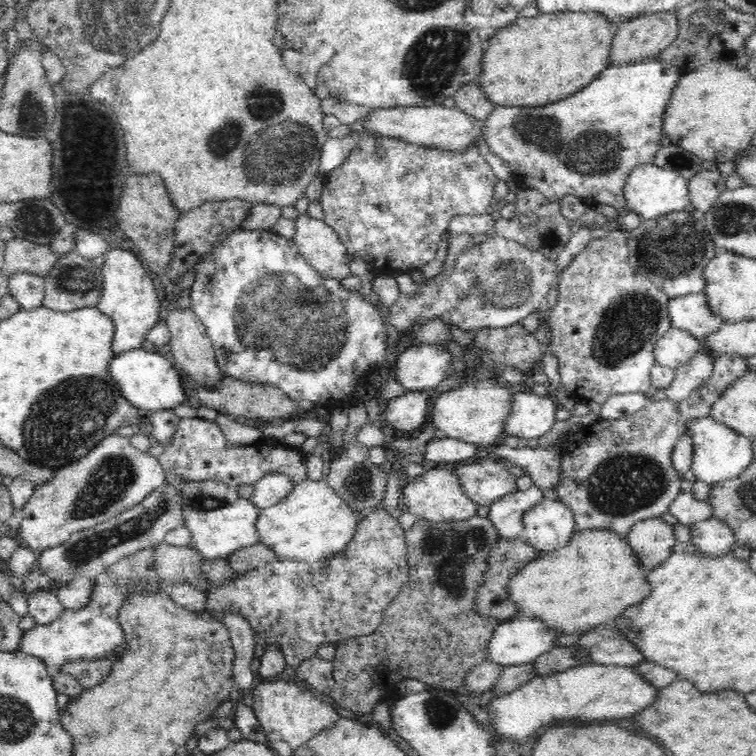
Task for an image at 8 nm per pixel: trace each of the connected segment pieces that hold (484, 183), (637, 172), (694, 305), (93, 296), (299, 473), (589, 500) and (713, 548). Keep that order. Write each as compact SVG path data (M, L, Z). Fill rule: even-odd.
M387 136L382 140L370 137L350 152L344 164L324 177L323 193L318 200L324 208L326 223L340 233L350 258L358 254L373 266L376 273L393 277L394 274L410 274L414 269L430 264L436 258L436 244L449 230L451 220L463 214L485 213L495 202L498 181L498 175L478 148L452 152L402 137ZM378 143L386 150L382 158L376 154Z
M646 163L636 166L630 174L630 180L626 184L626 199L630 203L630 209L643 219L656 218L657 216L674 211L684 211L692 208L689 179L680 171L658 166L654 163Z
M705 292L674 297L669 310L674 326L688 330L695 338L702 340L714 337L727 324L725 316L713 310Z
M76 251L68 252L63 254L58 264L54 264L50 275L45 279L44 307L61 312L98 307L100 300L103 300L104 292L102 268L92 260L82 258Z
M201 416L183 419L172 434L173 444L159 456L160 462L164 469L173 470L188 481L217 480L238 487L240 484L255 484L274 471L284 471L298 480L305 478L304 457L298 449L268 445L264 440L260 445L232 446L216 422L204 421Z
M724 352L716 357L712 378L708 378L696 392L683 401L674 401L668 396L663 400L649 398L642 410L631 416L617 420L600 419L593 425L582 427L568 439L562 450L564 482L556 488L560 501L568 504L576 517L576 530L610 527L618 533L628 535L636 522L651 516L662 516L670 511L678 495L682 492L684 475L674 465L674 450L678 440L691 423L711 416L711 406L722 391L742 373L750 371L750 357Z
M718 517L702 520L692 525L692 529L694 529L692 542L711 556L732 553L734 546L739 543L736 529Z

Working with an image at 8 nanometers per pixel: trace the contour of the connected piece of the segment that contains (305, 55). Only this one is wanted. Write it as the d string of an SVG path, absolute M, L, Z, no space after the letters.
M306 42L304 46L300 46L300 50L292 50L292 48L284 50L282 56L286 58L288 70L292 70L294 74L300 74L299 77L309 88L326 88L322 86L318 72L334 56L334 48L330 44Z

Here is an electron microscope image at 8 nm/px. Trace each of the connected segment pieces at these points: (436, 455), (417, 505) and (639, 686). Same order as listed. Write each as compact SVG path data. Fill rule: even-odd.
M441 435L426 444L425 458L437 463L453 463L472 458L478 452L480 445Z
M433 468L422 475L406 481L403 487L403 500L407 510L416 517L426 517L434 521L449 521L450 519L467 519L478 514L480 503L477 503L466 493L464 483L460 481L460 473L453 470Z
M596 662L580 665L558 673L541 674L518 690L499 694L488 709L490 726L514 742L524 742L534 731L561 718L594 721L597 718L633 717L656 704L660 700L660 690L638 667Z

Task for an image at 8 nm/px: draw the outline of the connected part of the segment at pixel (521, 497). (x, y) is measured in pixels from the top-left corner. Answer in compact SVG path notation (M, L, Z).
M531 486L529 489L519 489L490 505L488 517L494 521L494 525L500 529L503 537L507 539L521 538L524 535L524 518L526 512L544 504L548 498L544 496L544 490L539 486Z

